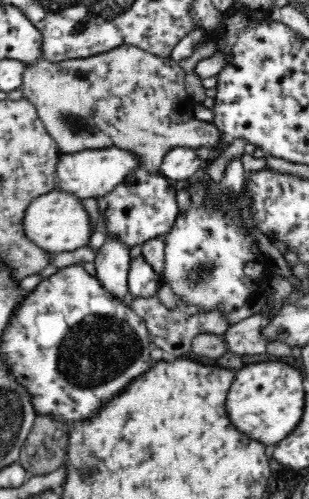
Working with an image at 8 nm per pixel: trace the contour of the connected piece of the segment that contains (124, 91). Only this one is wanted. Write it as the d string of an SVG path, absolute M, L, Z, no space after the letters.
M122 44L88 58L62 60L59 63L43 59L30 66L24 64L20 87L23 90L22 98L34 104L40 120L63 154L118 147L138 155L148 172L159 174L164 155L171 148L197 149L206 146L215 154L228 146L228 142L221 141L225 135L215 123L201 123L192 118L190 112L184 112L188 98L188 94L184 92L184 78L186 72L171 57L162 58L136 46Z

